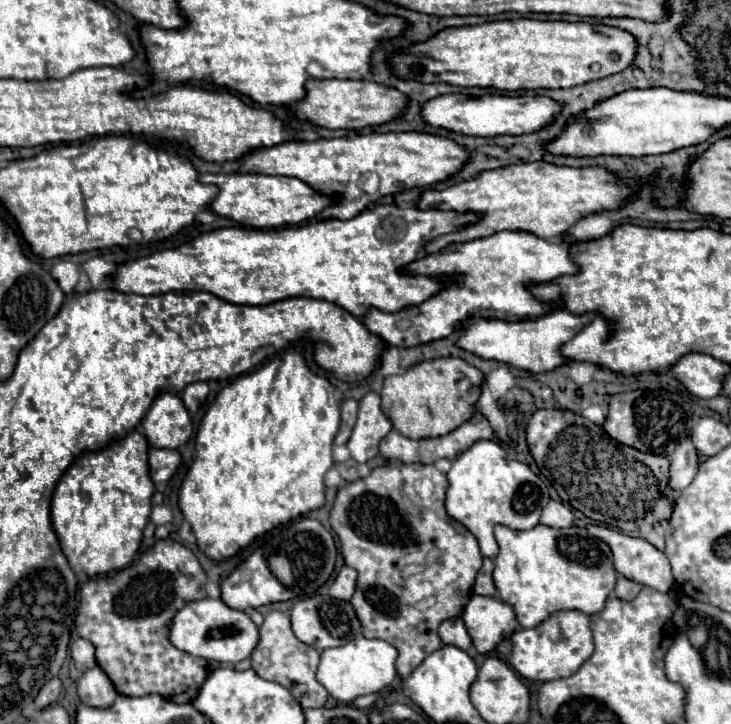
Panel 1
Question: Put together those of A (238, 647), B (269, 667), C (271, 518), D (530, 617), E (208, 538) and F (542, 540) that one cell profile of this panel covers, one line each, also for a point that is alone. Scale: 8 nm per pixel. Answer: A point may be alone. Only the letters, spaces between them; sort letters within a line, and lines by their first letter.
A
B
C E
D F

